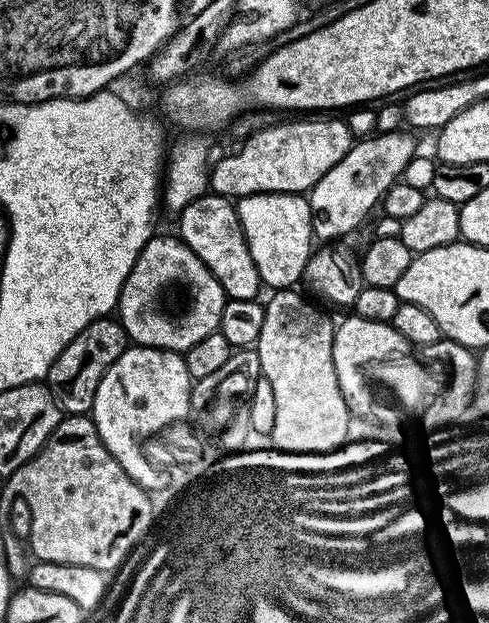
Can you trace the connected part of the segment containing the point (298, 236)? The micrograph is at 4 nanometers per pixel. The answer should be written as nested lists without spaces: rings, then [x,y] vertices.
[[[269,191],[243,195],[237,200],[238,220],[248,241],[248,253],[256,261],[263,284],[270,289],[290,289],[298,283],[312,254],[314,230],[310,224],[310,200],[305,194]]]

